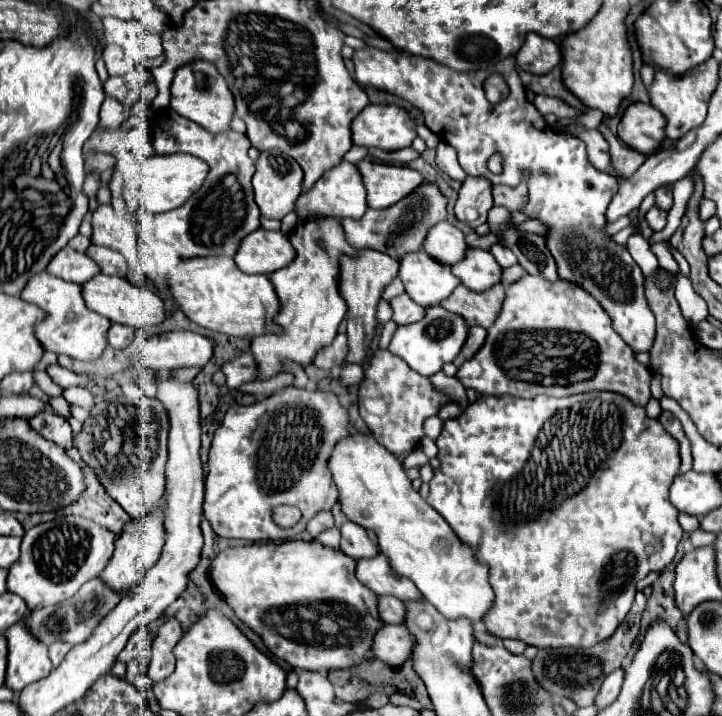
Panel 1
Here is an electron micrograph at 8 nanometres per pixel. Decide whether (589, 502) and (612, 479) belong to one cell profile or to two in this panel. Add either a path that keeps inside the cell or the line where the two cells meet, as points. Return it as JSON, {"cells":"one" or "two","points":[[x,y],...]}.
{"cells":"one","points":[[601,492]]}

